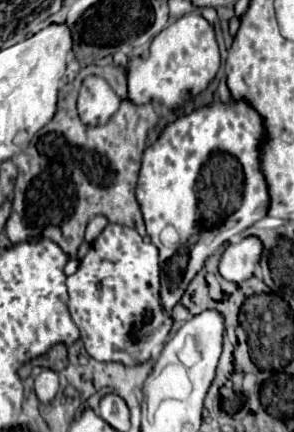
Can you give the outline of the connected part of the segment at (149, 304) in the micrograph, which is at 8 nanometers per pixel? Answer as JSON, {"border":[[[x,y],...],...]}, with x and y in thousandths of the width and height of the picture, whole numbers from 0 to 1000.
{"border":[[[371,516],[350,539],[310,563],[310,576],[276,600],[262,632],[228,641],[228,678],[241,738],[276,766],[289,813],[330,836],[412,840],[425,850],[480,845],[493,836],[514,836],[527,808],[548,803],[582,775],[588,729],[548,701],[534,572],[520,563],[493,563],[452,525]]]}

